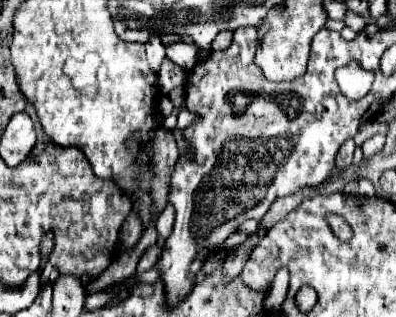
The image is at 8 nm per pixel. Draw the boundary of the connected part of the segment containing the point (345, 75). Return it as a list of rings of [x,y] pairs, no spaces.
[[[347,65],[340,67],[335,72],[336,81],[341,89],[341,93],[347,99],[361,99],[369,93],[373,75],[371,71],[357,69],[357,65]]]

